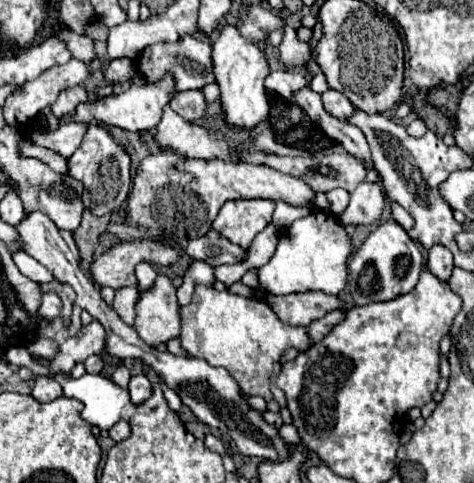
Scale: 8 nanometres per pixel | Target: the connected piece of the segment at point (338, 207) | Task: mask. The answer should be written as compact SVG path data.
M332 189L330 193L326 193L328 197L328 203L330 203L330 211L334 215L342 215L348 207L348 201L350 201L350 193L346 189Z

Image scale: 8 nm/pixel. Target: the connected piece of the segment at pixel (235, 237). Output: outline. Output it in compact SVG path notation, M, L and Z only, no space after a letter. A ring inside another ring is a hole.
M234 199L226 201L212 227L234 245L248 249L252 239L272 221L276 203L268 199Z

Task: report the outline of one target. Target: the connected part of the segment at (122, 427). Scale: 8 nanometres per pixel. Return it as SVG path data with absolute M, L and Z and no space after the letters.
M120 419L112 429L110 429L110 437L114 439L114 441L122 441L122 439L126 439L130 435L130 425L128 425L128 421L124 421L124 419Z

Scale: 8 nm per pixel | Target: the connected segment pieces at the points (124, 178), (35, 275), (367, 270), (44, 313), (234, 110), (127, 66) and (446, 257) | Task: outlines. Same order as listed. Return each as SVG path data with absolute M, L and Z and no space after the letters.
M90 125L86 137L82 139L80 149L70 157L70 175L84 183L84 205L94 215L106 215L112 213L116 207L120 207L130 191L130 155L128 151L102 127L102 125Z
M18 251L18 253L14 255L14 261L16 261L20 273L26 275L28 279L32 279L34 283L50 283L50 281L54 281L54 275L52 275L42 263L34 261L28 253Z
M398 223L380 225L374 233L370 233L370 237L350 259L352 281L348 283L348 289L352 293L354 303L368 305L374 301L390 301L404 293L410 293L418 283L422 265L424 259L420 249Z
M44 293L42 295L42 305L40 305L40 317L46 319L56 319L62 311L62 301L56 293Z
M226 23L220 35L212 43L212 59L214 59L216 81L222 91L220 101L226 113L226 121L242 129L254 129L260 121L268 117L268 111L270 111L268 91L264 87L264 79L270 75L266 45L252 43L240 33L236 23Z
M114 59L104 69L106 83L126 83L136 75L132 59Z
M432 245L428 249L428 269L442 281L448 281L452 269L454 269L454 263L452 263L452 253L448 247L444 245Z

